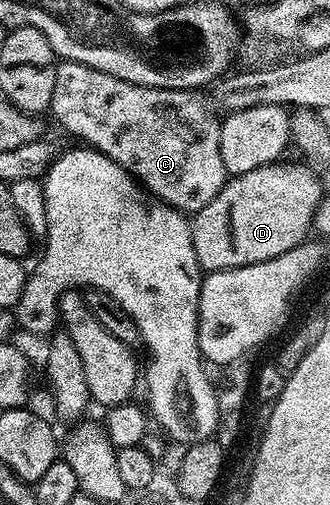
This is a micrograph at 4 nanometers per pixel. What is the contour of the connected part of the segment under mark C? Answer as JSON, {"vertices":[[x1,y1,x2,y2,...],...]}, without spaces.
{"vertices":[[61,60,57,63,55,92,51,96,49,110,54,120,71,137,81,141,78,143,115,160,115,164,132,174,157,201,174,206,186,216,192,216,211,204,227,181,223,156,219,152,221,122,216,118,218,115,210,99,201,94,204,93,200,89,172,90,131,84,107,72,99,72,87,64]]}

